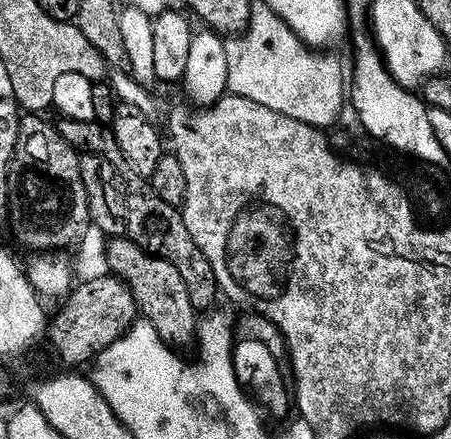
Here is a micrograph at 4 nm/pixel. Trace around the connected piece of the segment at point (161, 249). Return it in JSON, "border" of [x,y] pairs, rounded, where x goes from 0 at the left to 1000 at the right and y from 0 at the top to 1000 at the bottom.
{"border":[[[135,269],[129,276],[122,282],[126,301],[157,335],[171,339],[173,349],[237,360],[237,369],[246,369],[246,378],[255,378],[259,390],[273,396],[275,417],[282,421],[277,526],[284,544],[299,549],[319,574],[379,597],[379,606],[397,615],[397,633],[406,633],[406,651],[415,651],[415,670],[424,670],[428,702],[470,704],[479,695],[472,690],[486,683],[486,658],[477,615],[468,615],[468,597],[459,597],[432,542],[415,533],[415,515],[406,506],[399,481],[379,472],[370,460],[361,460],[361,451],[353,451],[326,426],[315,401],[299,396],[299,387],[282,378],[282,360],[273,360],[273,342],[264,342],[264,323],[255,323],[248,289],[239,282],[222,282],[208,271]]]}

